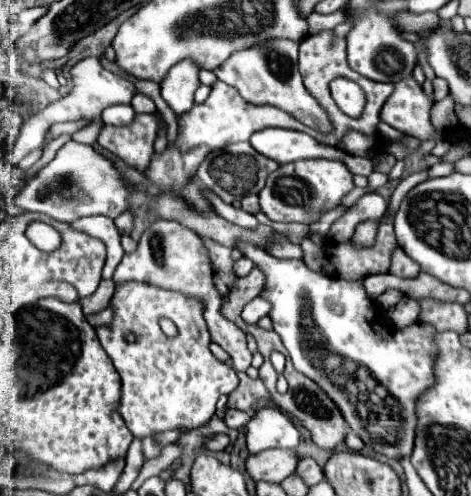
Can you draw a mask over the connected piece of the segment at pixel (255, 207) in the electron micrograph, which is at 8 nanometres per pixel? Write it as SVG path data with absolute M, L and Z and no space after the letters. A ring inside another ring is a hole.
M247 194L247 196L241 200L241 204L243 204L243 210L249 212L249 214L257 214L257 212L261 212L259 196L257 196L257 194Z

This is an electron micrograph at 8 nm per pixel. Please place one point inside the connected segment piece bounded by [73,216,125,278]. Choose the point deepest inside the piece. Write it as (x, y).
(101, 227)

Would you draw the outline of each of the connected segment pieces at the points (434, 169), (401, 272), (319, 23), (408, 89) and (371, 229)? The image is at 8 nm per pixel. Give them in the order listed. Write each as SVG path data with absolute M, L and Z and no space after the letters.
M441 162L429 168L429 178L437 178L437 176L449 176L451 172L455 172L455 164L451 162Z
M397 246L393 250L393 254L391 254L391 268L389 268L391 274L401 276L401 278L415 278L419 274L419 270L421 270L419 264L413 258L409 258L401 246Z
M343 8L327 15L313 12L309 18L307 18L309 34L316 34L323 30L333 29L338 24L346 21L347 18L347 13Z
M407 76L405 80L399 80L395 84L393 94L383 104L381 120L417 140L445 140L451 130L437 132L437 128L431 122L433 104L433 96L427 96L423 86L413 76Z
M379 220L359 222L355 228L355 234L351 238L351 244L355 248L371 248L375 238L377 238L377 228L379 228Z

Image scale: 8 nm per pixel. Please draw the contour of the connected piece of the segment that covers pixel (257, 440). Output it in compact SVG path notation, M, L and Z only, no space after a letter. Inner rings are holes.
M263 408L247 424L247 448L251 454L269 448L297 448L299 430L279 408Z

